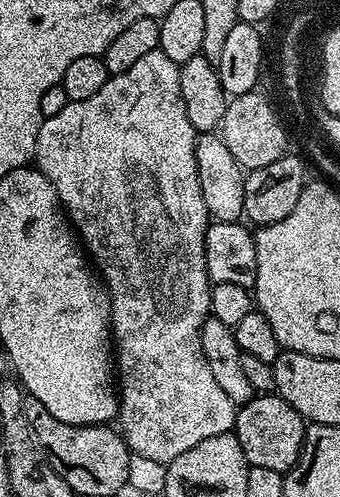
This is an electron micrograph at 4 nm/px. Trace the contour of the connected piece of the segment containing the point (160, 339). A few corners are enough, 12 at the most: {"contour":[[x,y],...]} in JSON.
{"contour":[[148,52],[35,167],[109,289],[119,428],[233,432],[207,367],[198,132]]}

